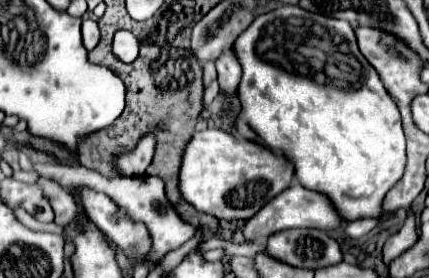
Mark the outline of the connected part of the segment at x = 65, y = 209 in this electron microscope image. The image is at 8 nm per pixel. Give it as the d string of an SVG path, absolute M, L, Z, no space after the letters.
M39 178L39 188L43 190L43 194L47 196L49 204L55 210L55 224L59 226L67 226L75 220L75 202L71 198L71 194L55 180L51 178Z

